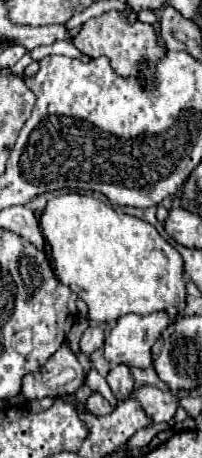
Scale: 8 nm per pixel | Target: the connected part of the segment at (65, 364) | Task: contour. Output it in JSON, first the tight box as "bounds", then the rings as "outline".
{"bounds":[21,346,85,400],"outline":[[[61,346],[37,372],[25,376],[21,394],[27,400],[37,400],[43,396],[63,396],[75,394],[75,390],[85,382],[83,368],[69,346]]]}

